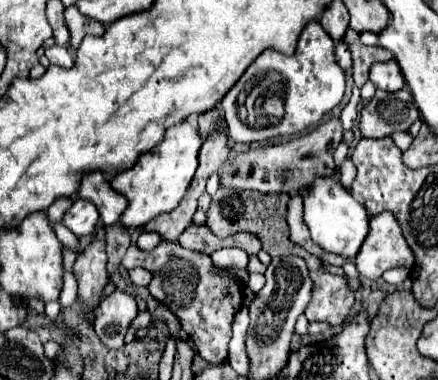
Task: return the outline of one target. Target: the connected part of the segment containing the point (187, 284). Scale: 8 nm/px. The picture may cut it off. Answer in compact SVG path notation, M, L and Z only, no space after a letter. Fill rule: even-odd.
M160 242L152 252L142 252L132 244L122 258L122 266L128 270L142 266L152 272L152 280L148 284L150 294L178 318L196 352L208 364L220 364L226 360L232 322L236 312L242 308L244 298L244 286L238 280L226 274L214 274L216 266L208 254L186 250L178 242Z

